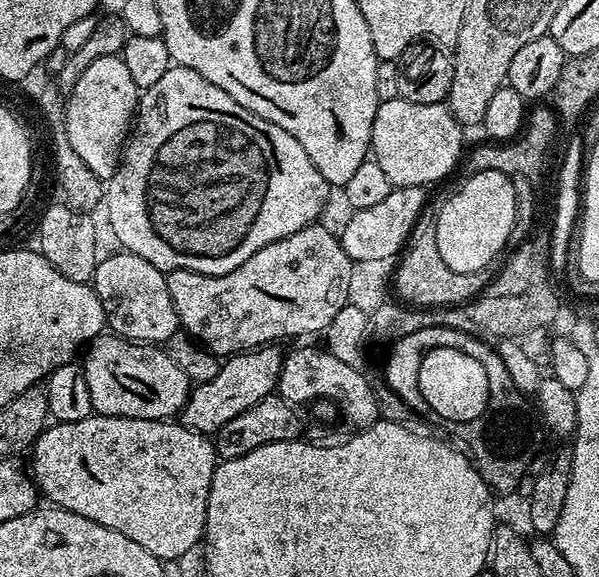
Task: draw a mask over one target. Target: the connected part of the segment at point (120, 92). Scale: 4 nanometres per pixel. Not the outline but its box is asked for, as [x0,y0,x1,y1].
[65,54,138,181]

